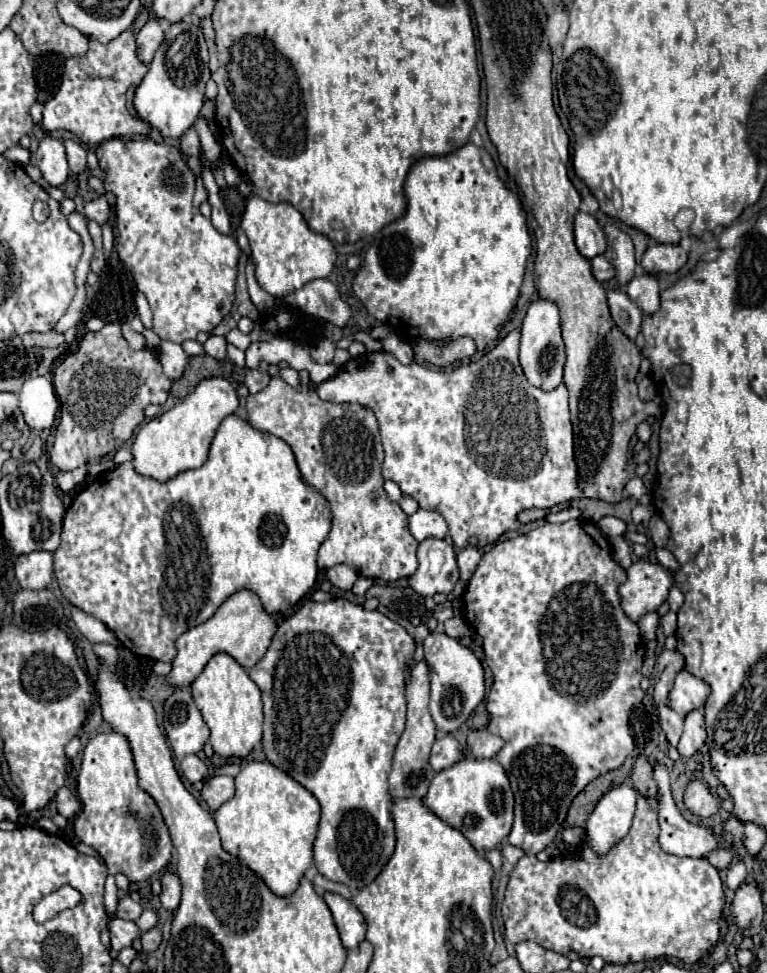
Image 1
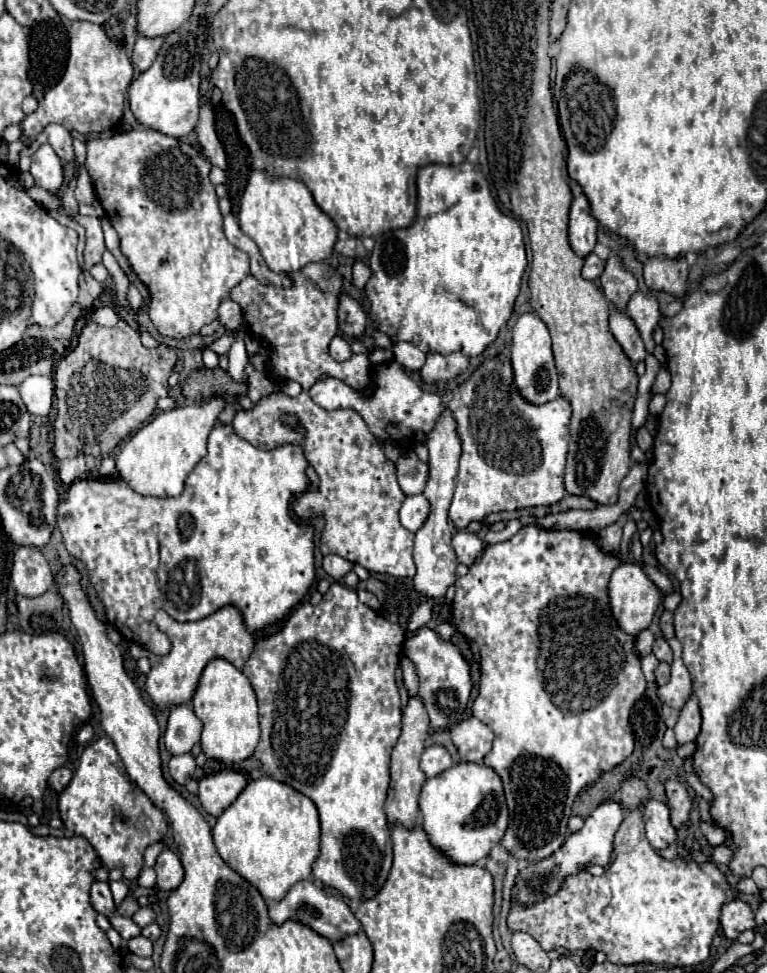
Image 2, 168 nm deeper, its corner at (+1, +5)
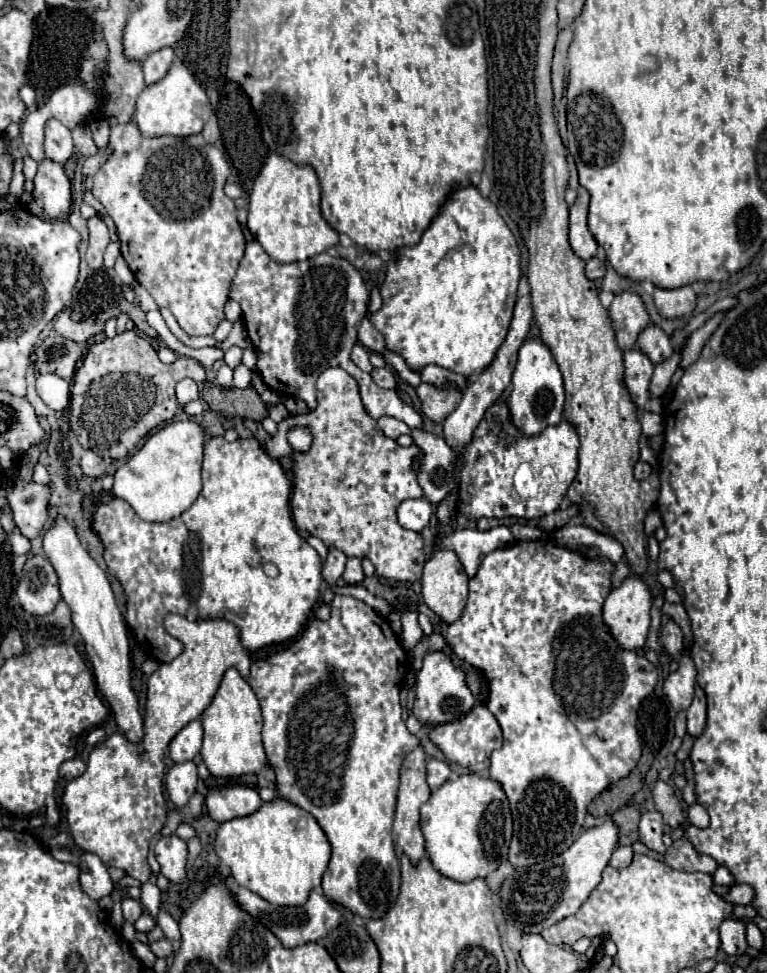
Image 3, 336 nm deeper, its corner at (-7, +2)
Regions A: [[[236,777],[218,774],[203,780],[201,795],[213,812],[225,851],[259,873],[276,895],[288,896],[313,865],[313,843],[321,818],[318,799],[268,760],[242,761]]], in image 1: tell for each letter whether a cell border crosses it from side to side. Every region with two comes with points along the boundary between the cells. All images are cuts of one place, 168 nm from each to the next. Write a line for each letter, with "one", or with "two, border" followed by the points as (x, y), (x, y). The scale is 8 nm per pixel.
A: two, border (234, 777), (233, 795), (212, 811)

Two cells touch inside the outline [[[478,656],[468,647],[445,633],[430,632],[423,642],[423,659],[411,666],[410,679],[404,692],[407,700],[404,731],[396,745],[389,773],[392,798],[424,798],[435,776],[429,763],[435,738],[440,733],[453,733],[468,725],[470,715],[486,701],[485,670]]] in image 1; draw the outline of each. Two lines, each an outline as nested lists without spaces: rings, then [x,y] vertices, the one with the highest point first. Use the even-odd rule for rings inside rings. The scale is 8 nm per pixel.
[[[430,632],[423,642],[423,659],[429,667],[429,713],[438,732],[453,733],[468,725],[470,715],[486,701],[485,670],[478,656],[445,633]]]
[[[425,659],[415,661],[410,671],[410,679],[404,692],[407,700],[404,731],[396,745],[393,765],[389,773],[389,791],[392,798],[420,797],[424,798],[428,786],[435,776],[435,771],[429,763],[432,747],[439,732],[429,713],[429,697],[431,685],[429,682],[429,667]]]

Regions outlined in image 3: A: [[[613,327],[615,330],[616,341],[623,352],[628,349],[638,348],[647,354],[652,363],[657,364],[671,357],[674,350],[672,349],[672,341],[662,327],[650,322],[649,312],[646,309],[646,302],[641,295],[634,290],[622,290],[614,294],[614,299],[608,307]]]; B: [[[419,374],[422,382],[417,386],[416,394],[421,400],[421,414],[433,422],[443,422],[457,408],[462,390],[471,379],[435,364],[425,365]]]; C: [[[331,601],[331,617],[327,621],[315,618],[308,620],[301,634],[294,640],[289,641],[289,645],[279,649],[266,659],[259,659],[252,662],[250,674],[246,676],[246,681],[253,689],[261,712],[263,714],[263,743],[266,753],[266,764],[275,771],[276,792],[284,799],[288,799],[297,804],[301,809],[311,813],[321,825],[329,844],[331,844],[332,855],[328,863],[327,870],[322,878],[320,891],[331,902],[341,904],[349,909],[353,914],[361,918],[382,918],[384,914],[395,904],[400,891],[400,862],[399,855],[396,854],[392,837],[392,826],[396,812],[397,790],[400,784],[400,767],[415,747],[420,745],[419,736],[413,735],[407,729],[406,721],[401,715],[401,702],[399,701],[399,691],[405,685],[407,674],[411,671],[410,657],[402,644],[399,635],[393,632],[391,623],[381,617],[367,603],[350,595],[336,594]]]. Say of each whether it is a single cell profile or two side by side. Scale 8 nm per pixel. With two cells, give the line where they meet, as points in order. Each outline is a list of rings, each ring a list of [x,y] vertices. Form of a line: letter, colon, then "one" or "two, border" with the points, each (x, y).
A: two, border (649, 321), (638, 333), (635, 340), (636, 347)
B: two, border (422, 382), (440, 385), (449, 380), (462, 389)
C: one

